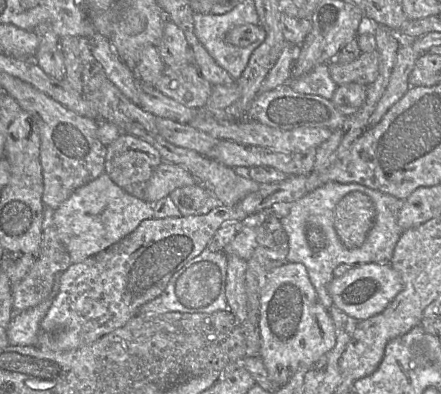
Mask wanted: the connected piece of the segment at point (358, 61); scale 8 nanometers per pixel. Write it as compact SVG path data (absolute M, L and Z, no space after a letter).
M376 50L361 53L355 60L346 64L329 62L329 74L337 86L358 83L365 86L373 83L378 75L379 58Z

